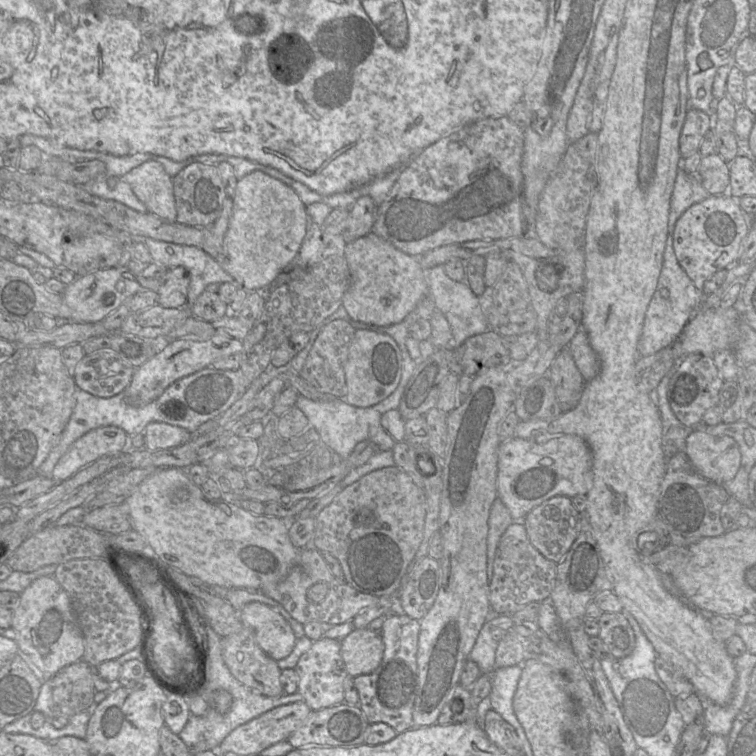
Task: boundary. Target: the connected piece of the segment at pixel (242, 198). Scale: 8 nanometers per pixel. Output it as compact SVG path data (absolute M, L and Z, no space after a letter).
M262 171L239 179L232 200L225 258L220 264L244 289L267 291L300 250L309 221L307 207L290 186Z

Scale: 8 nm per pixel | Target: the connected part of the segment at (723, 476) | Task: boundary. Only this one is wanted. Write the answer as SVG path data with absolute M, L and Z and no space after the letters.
M693 431L686 440L685 454L705 479L724 486L737 474L741 453L735 439Z

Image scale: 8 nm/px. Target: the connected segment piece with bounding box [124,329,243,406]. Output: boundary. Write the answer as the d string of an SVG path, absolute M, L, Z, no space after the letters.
M222 329L206 341L177 339L161 345L156 354L144 364L136 368L126 391L127 400L136 406L146 405L156 400L177 380L209 367L215 360L241 353L243 344Z

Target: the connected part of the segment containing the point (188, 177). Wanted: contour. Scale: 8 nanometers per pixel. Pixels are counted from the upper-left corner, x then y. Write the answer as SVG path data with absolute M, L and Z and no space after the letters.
M199 162L191 163L173 178L173 191L176 222L195 227L205 227L216 221L227 197L216 165Z

